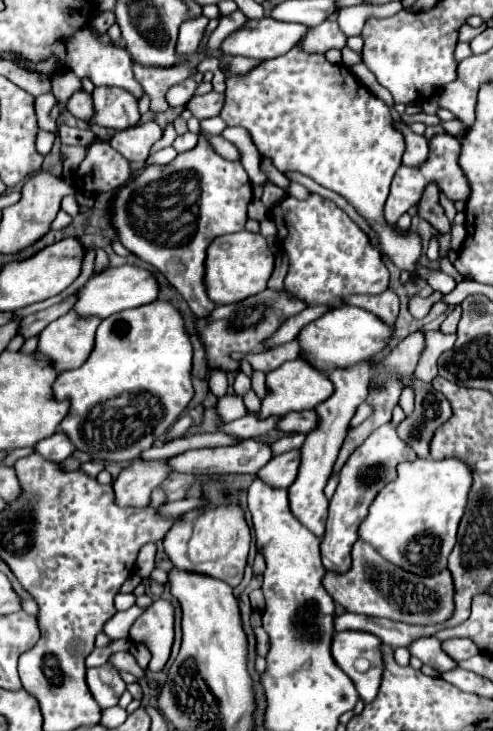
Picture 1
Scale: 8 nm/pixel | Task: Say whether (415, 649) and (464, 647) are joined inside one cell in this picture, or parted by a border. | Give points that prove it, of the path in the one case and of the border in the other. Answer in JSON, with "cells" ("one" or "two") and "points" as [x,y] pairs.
{"cells":"two","points":[[441,641],[442,650],[445,653],[448,653],[448,656],[452,658],[452,660],[455,660],[457,663]]}

